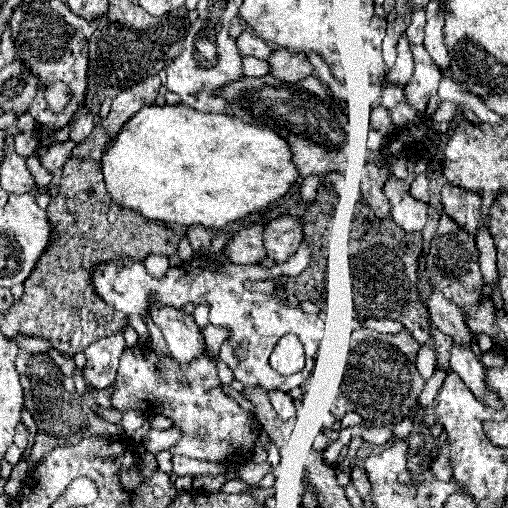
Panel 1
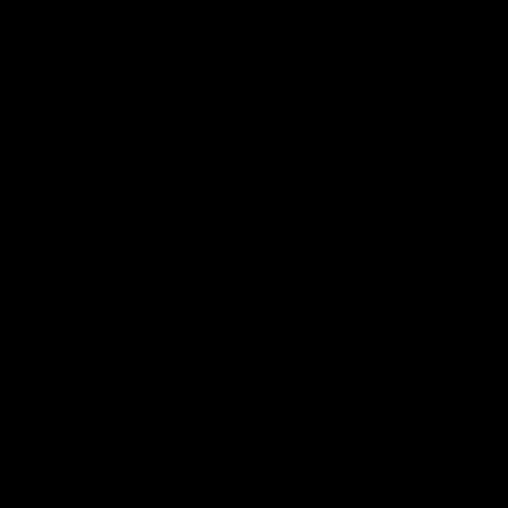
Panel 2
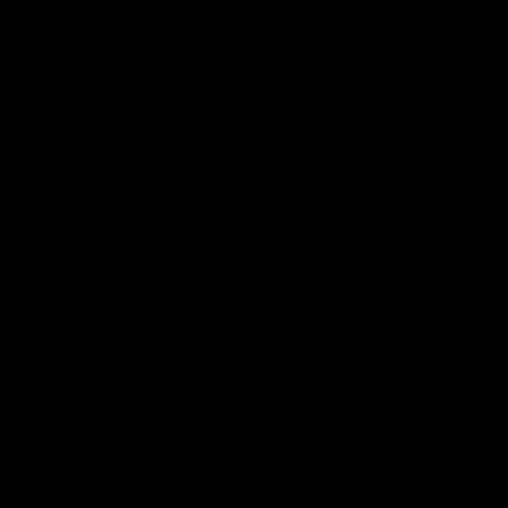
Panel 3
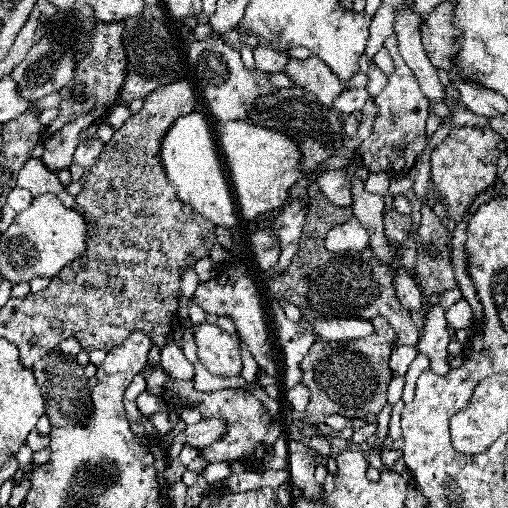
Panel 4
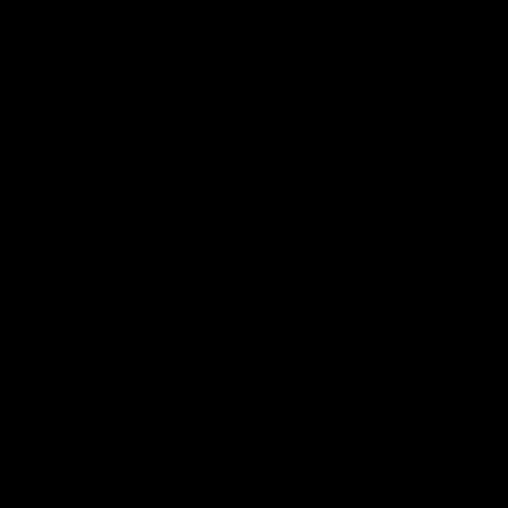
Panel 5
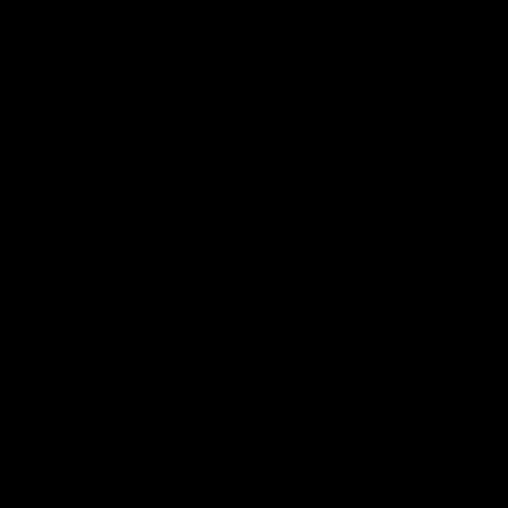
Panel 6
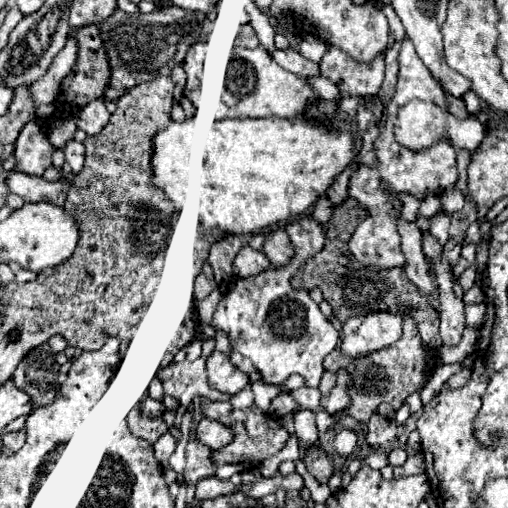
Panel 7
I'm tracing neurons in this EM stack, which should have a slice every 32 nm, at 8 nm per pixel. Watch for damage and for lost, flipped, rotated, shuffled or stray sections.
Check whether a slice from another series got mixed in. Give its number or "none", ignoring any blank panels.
none

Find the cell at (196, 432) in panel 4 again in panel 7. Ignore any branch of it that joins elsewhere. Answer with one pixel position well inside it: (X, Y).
(210, 433)

